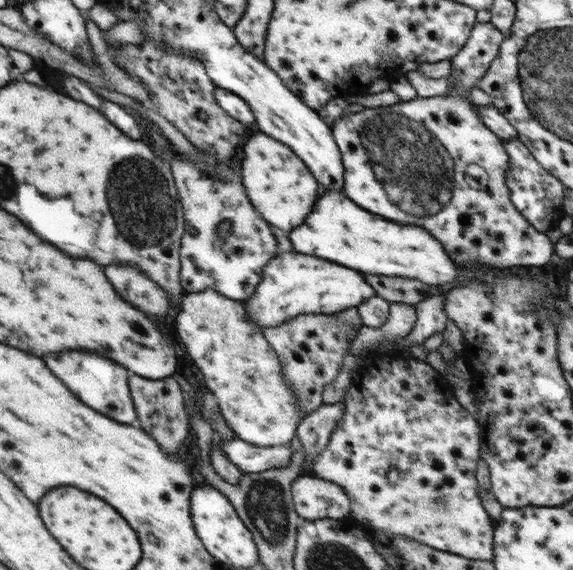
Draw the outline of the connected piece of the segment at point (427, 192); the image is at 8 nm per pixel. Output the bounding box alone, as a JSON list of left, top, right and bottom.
[333,22,555,269]

